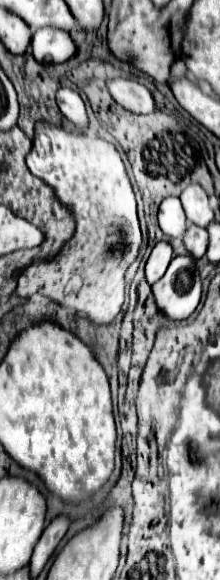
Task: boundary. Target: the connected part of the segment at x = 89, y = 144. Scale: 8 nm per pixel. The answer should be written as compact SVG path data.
M38 122L36 124L36 136L34 146L26 158L26 166L34 176L44 180L52 190L58 202L62 202L70 212L74 214L74 236L64 244L64 248L52 258L52 260L34 260L30 266L24 268L24 272L18 278L16 294L20 298L28 298L32 294L44 294L58 302L64 308L84 312L94 324L110 324L116 314L122 308L124 302L124 272L130 266L130 262L136 258L140 248L140 226L136 216L136 200L130 186L130 180L126 176L124 162L116 148L106 142L98 140L86 134L74 134L66 132L62 128Z

